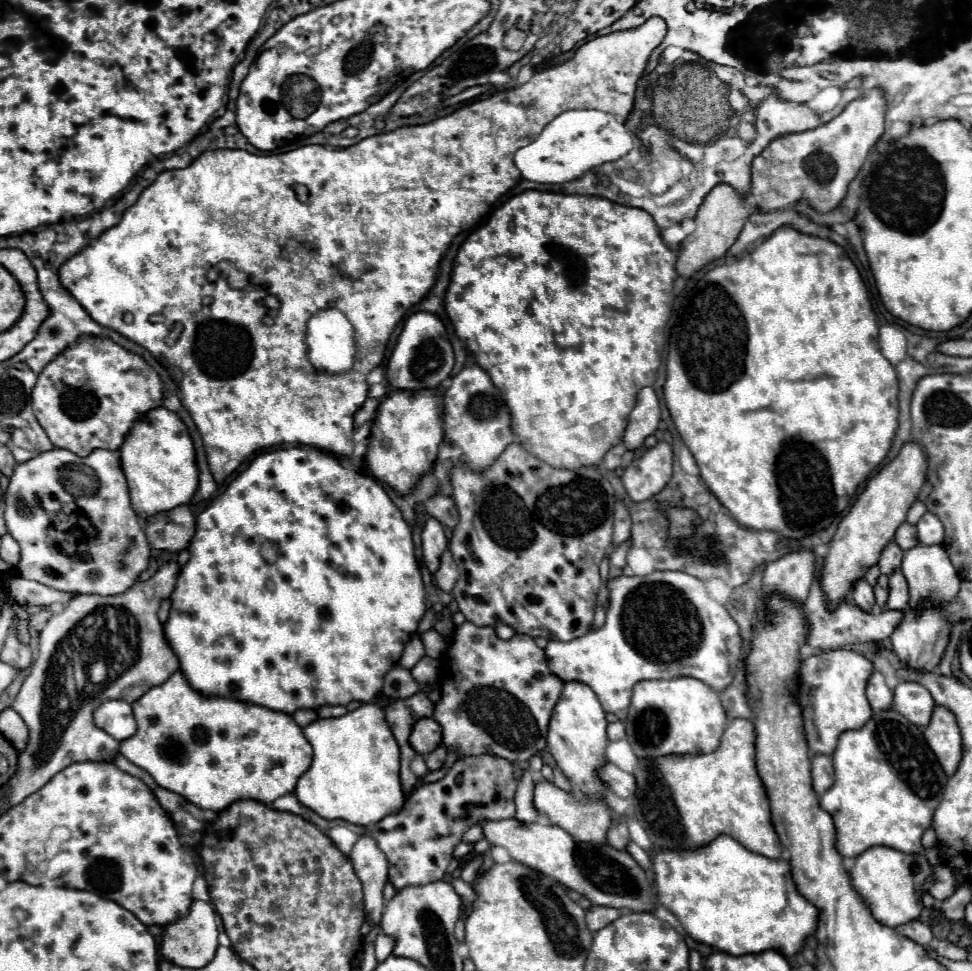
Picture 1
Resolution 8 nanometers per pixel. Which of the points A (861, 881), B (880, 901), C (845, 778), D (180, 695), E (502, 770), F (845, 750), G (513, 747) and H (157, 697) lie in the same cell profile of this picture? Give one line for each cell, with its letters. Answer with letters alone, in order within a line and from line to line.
A B
C F
D H
E
G

